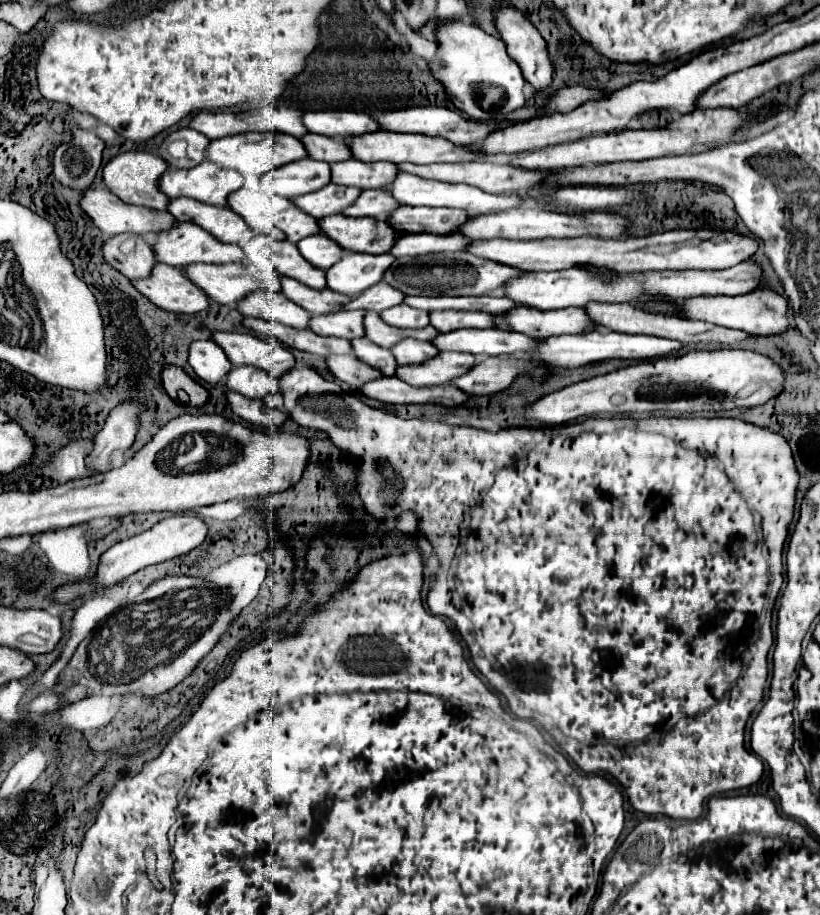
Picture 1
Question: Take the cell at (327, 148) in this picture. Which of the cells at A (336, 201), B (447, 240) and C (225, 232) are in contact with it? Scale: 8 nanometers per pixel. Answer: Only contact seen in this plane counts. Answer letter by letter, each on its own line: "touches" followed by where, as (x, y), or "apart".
A: apart
B: apart
C: apart

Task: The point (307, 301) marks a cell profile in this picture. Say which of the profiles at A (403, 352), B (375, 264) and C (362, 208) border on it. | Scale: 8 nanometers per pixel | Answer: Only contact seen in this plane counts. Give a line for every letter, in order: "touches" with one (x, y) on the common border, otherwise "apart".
A: apart
B: touches (337, 291)
C: apart

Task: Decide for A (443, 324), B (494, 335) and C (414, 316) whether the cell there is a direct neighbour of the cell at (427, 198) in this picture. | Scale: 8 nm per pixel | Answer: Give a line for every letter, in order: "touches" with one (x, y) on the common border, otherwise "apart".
A: apart
B: apart
C: apart

